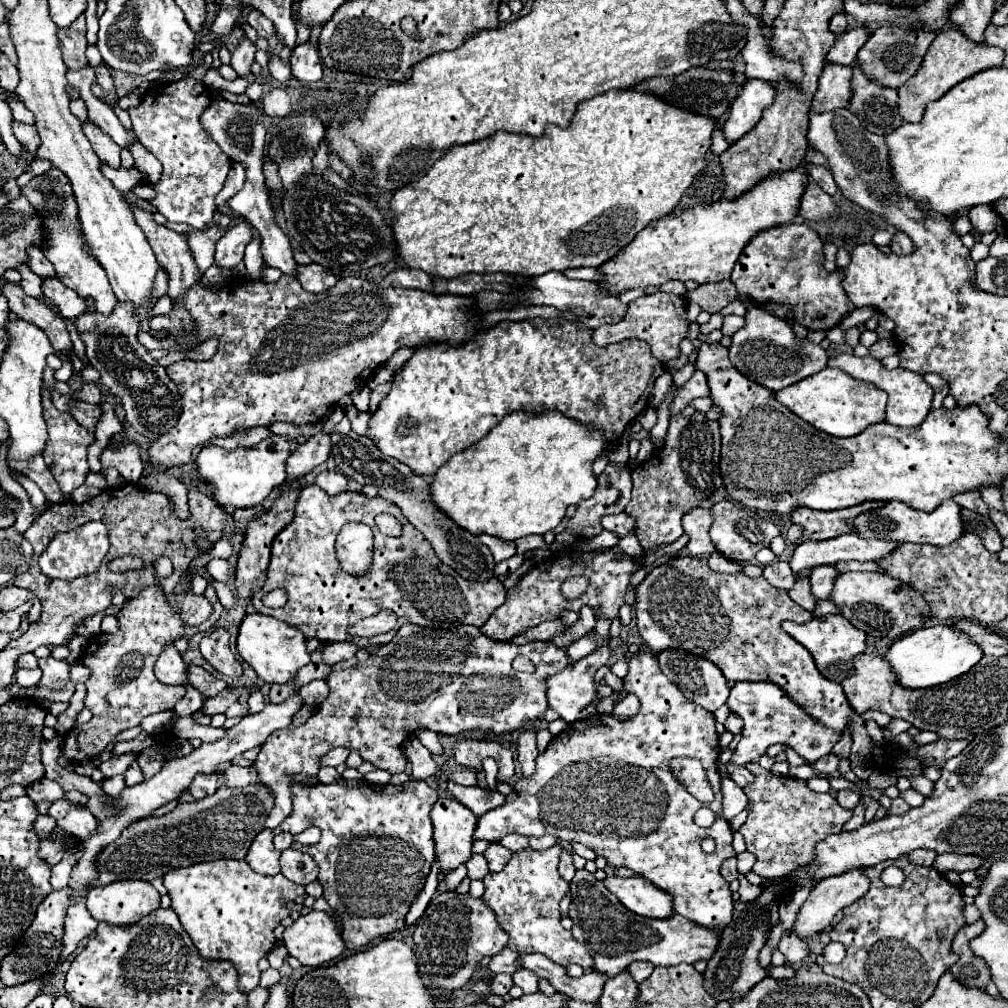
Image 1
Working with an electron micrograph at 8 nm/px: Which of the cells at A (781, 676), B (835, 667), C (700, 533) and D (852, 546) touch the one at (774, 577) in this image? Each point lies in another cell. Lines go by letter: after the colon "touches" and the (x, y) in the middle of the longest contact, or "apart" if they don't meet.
A: touches (772, 584)
B: apart
C: apart
D: touches (791, 569)

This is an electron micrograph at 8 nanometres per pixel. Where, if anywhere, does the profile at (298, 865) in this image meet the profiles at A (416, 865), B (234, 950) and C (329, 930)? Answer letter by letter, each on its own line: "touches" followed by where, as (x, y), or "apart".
A: touches (311, 857)
B: touches (291, 881)
C: apart

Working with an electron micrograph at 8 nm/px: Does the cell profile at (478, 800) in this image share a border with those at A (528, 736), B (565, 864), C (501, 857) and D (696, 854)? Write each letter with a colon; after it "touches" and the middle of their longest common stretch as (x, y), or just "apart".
A: apart
B: apart
C: apart
D: touches (492, 808)

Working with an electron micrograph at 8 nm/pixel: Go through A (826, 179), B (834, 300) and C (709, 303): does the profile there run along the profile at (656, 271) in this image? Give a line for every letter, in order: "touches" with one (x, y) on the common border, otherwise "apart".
A: touches (807, 172)
B: touches (751, 240)
C: touches (714, 282)

